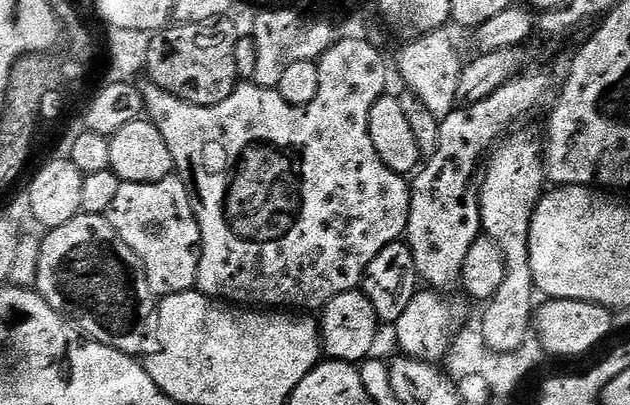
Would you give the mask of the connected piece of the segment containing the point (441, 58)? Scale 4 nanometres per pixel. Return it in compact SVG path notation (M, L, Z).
M440 28L418 40L410 40L400 45L401 53L397 56L395 72L401 75L404 87L431 110L438 118L450 116L458 107L459 74L463 67L463 59L457 53L457 44L449 30Z

